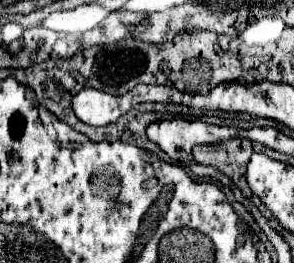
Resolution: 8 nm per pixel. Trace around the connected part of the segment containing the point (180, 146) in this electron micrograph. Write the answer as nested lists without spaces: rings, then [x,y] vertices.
[[[156,120],[146,128],[148,140],[158,144],[172,160],[182,160],[188,162],[192,156],[192,146],[194,144],[210,144],[210,142],[220,142],[224,138],[216,138],[212,132],[212,124],[208,122],[188,122],[188,120]]]

